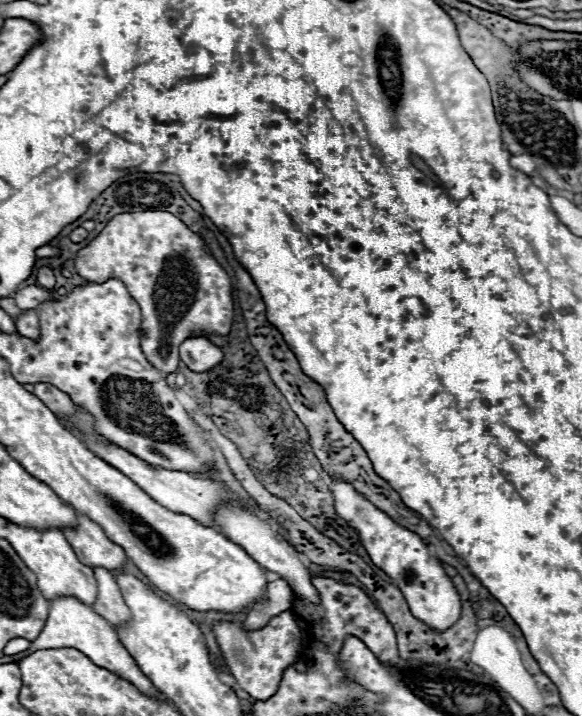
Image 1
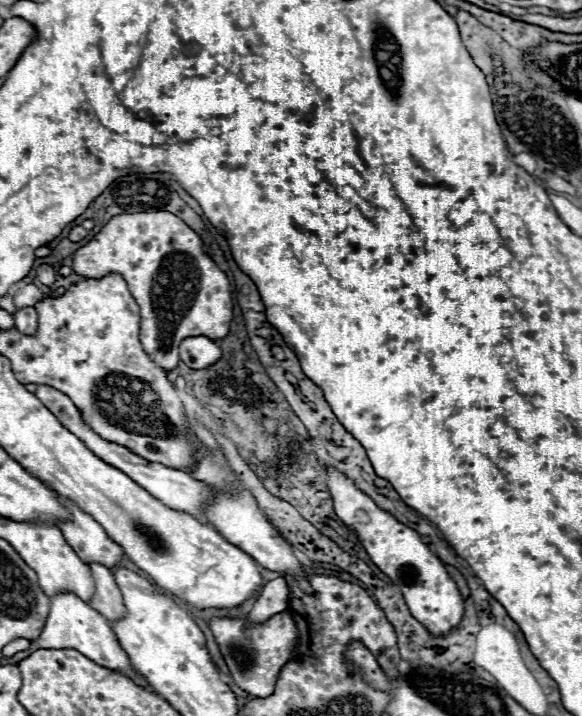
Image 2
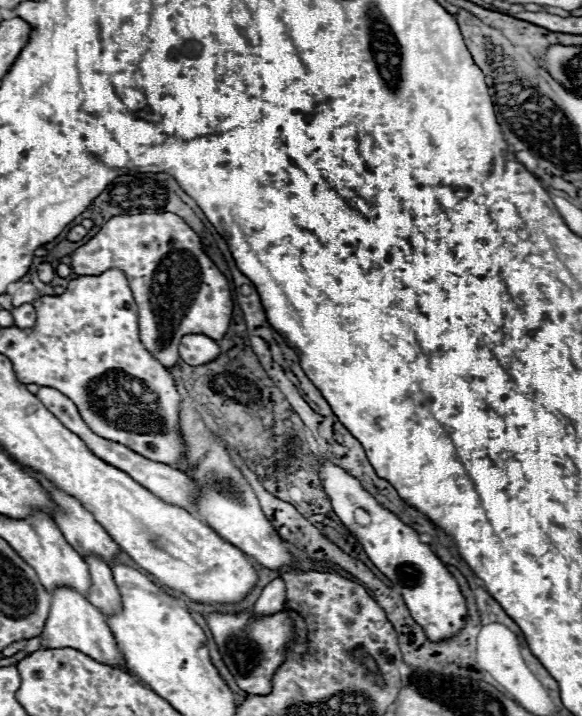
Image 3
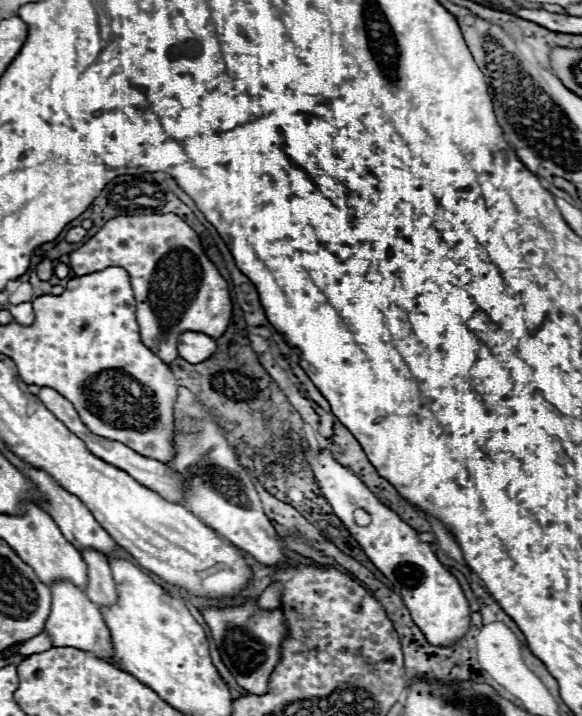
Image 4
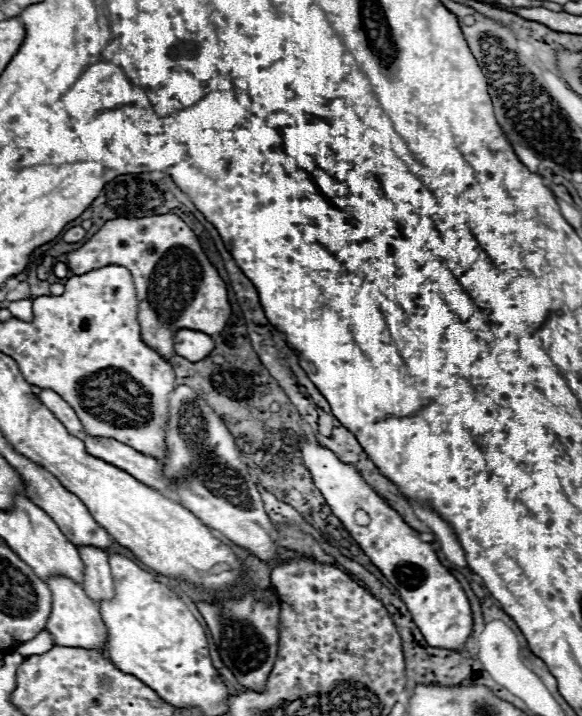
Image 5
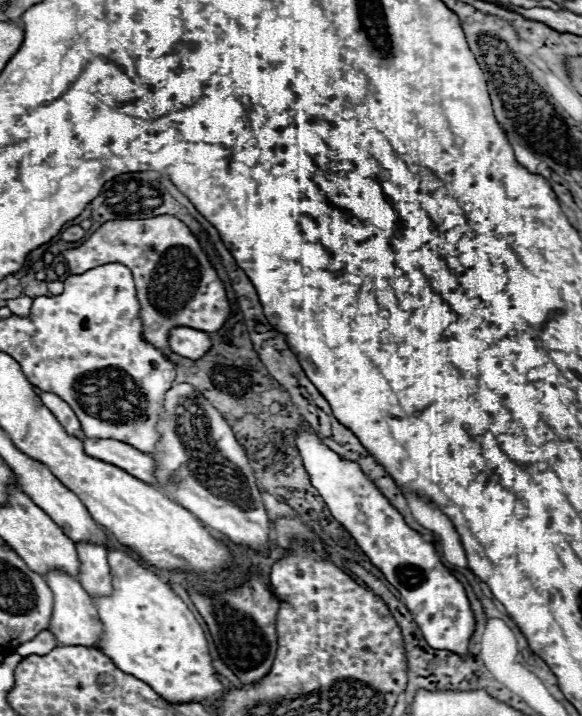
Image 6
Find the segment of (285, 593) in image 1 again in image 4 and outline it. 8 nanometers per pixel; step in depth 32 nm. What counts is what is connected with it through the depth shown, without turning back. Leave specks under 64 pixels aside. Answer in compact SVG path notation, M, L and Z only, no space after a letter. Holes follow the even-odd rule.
M272 582L258 598L260 610L278 610L282 606L282 584Z

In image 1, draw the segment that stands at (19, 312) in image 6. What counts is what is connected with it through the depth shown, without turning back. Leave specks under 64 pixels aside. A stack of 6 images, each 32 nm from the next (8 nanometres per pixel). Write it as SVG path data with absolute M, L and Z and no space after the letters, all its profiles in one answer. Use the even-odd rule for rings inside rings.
M24 310L18 320L16 320L16 328L22 336L30 338L30 340L38 340L40 336L40 328L38 328L38 314L36 310Z

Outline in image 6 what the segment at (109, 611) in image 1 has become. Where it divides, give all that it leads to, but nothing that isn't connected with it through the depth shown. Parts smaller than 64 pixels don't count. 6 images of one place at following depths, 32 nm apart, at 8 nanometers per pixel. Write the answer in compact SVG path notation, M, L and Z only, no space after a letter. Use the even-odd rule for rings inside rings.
M78 542L76 544L78 558L80 558L80 584L86 592L94 596L110 596L112 580L110 580L110 566L106 560L108 550L104 546L92 542Z

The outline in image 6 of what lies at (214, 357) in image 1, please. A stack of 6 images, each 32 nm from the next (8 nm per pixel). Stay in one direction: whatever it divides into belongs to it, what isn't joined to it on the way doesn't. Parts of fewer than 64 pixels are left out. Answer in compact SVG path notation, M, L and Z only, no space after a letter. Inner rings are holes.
M180 326L170 332L170 348L184 358L198 360L198 356L204 356L206 348L210 348L210 336L202 330Z

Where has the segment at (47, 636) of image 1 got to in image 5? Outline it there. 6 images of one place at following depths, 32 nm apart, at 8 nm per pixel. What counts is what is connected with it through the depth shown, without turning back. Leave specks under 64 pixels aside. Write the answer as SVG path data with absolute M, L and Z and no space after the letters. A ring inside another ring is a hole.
M54 576L48 580L52 590L52 614L46 624L46 632L54 636L56 646L74 646L96 650L106 656L106 626L102 624L102 616L98 612L98 604L86 596L80 584L72 582L70 578Z

